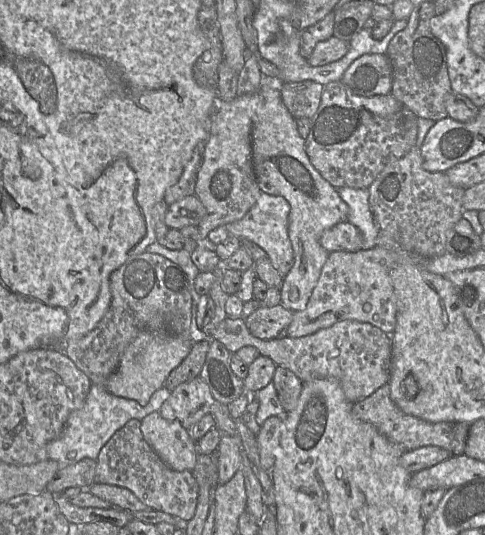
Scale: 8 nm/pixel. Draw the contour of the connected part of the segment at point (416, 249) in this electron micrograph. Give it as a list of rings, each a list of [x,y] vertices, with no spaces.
[[[414,146],[404,157],[388,164],[367,189],[369,206],[380,230],[389,235],[404,252],[421,259],[446,253],[447,235],[463,218],[462,205],[465,189],[453,185],[443,172],[429,172],[423,168],[420,148]]]

